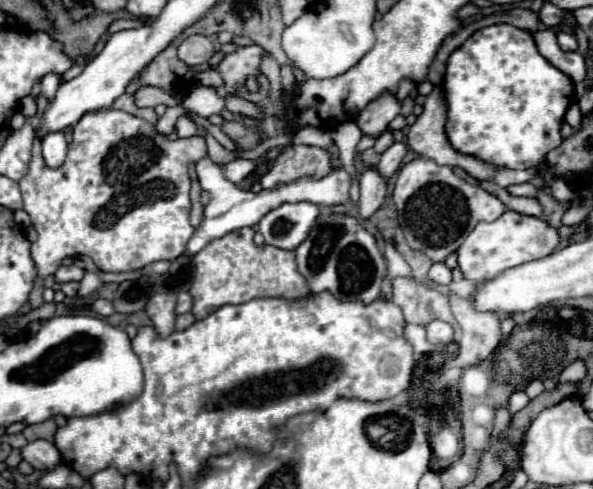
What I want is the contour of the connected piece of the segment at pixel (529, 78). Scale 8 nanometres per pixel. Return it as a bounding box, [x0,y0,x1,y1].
[443,24,575,170]

